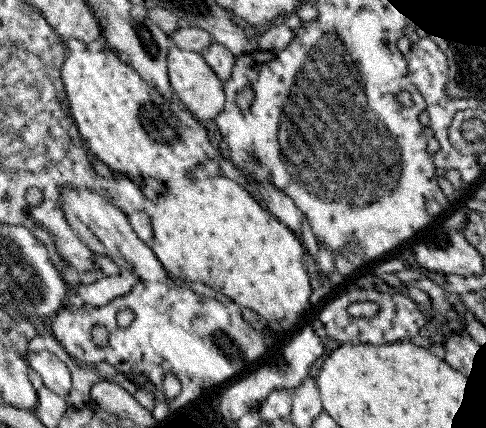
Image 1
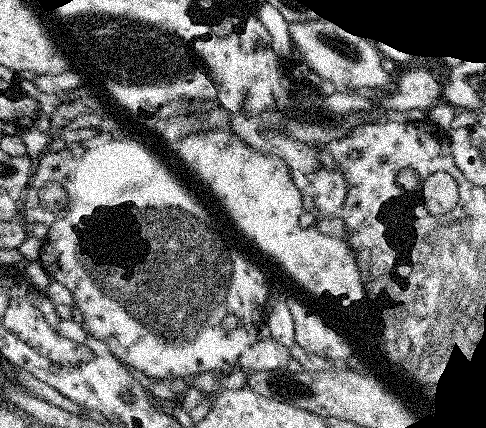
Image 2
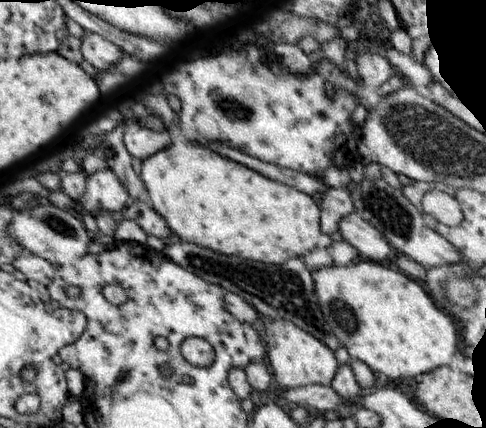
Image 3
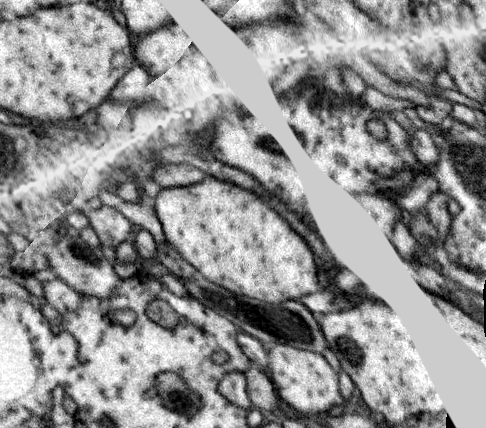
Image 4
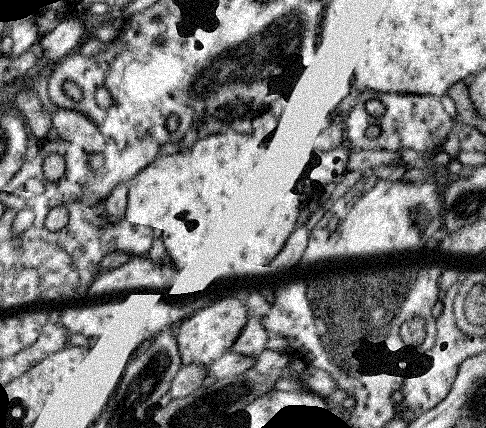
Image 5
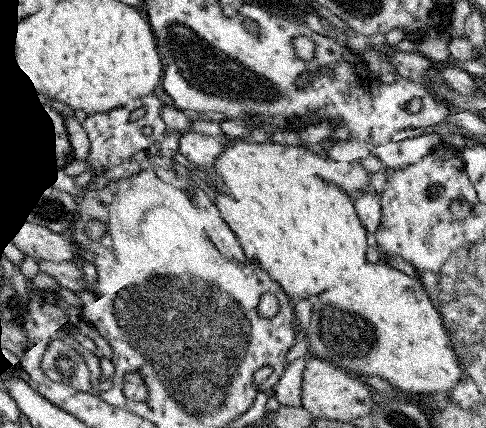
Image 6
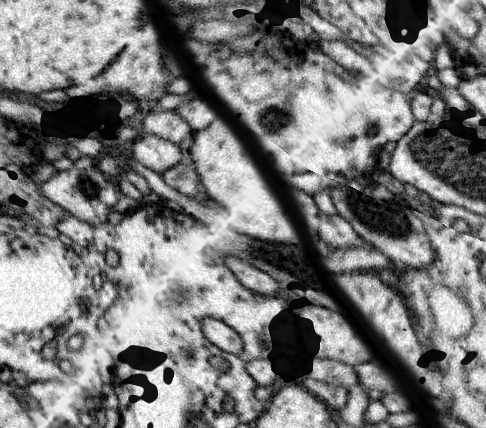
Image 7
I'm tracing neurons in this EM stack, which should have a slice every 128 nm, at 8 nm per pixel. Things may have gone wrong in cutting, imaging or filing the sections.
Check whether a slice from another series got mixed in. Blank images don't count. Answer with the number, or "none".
none

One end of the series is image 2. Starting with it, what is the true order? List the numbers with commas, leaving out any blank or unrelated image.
2, 6, 5, 1, 7, 3, 4

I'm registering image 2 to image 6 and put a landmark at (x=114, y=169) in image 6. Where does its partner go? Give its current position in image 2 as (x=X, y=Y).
(x=80, y=134)

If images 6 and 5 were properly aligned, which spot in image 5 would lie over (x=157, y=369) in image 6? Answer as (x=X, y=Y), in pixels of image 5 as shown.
(x=396, y=306)

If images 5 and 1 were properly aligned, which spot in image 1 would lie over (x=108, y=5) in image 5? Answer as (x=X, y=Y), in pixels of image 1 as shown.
(x=142, y=427)

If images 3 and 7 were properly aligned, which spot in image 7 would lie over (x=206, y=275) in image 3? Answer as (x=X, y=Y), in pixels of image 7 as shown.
(x=225, y=257)

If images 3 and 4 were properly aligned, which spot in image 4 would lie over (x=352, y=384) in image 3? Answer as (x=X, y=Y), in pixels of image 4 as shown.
(x=348, y=407)

